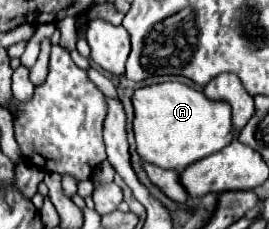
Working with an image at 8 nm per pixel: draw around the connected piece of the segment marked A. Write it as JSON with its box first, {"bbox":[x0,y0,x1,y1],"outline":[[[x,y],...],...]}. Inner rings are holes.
{"bbox":[133,81,235,171],"outline":[[[177,81],[137,89],[133,93],[133,107],[137,153],[161,169],[183,171],[191,163],[221,151],[235,139],[229,103],[207,99],[203,91]]]}

